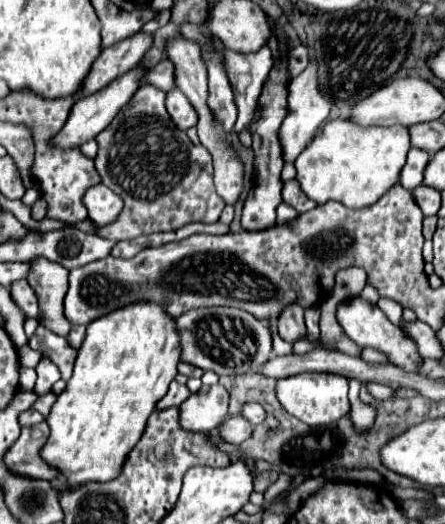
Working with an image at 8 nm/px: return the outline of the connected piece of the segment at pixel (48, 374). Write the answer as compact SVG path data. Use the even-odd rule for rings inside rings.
M43 357L43 361L37 365L37 381L35 381L35 393L37 395L45 395L47 391L51 391L53 383L57 383L61 377L59 377L59 371L57 367L51 363L51 359Z

